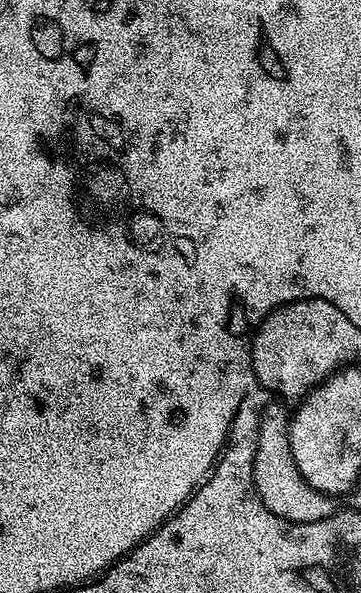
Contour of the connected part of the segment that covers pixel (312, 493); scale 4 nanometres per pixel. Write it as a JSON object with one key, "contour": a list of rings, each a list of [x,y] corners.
{"contour":[[[281,405],[266,408],[261,414],[261,426],[257,436],[257,450],[253,460],[253,486],[267,511],[288,521],[303,523],[332,517],[335,512],[334,498],[315,490],[301,477],[299,467],[292,458],[289,446],[290,414]]]}

